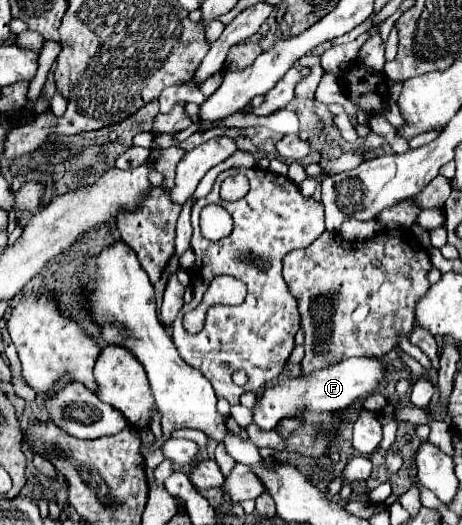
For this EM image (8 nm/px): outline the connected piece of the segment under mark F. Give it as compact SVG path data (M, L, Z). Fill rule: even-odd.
M348 358L330 368L318 372L300 374L292 380L282 380L258 394L258 406L252 410L252 422L262 430L274 430L284 418L306 416L310 412L336 412L344 410L356 400L364 400L368 394L376 392L384 380L382 362L376 358Z

